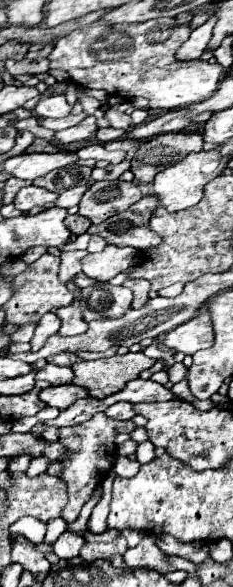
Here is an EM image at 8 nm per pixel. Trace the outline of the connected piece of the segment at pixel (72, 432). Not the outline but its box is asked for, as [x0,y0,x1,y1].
[44,413,136,523]

